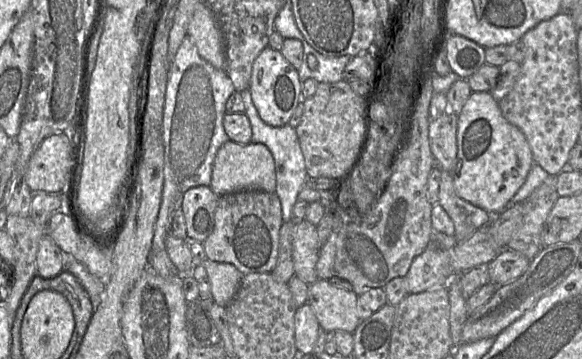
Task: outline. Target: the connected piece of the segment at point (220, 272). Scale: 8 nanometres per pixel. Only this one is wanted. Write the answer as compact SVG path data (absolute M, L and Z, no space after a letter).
M193 258L192 267L202 265L211 282L212 299L221 306L227 306L234 298L244 276L233 264L216 262L205 258Z

